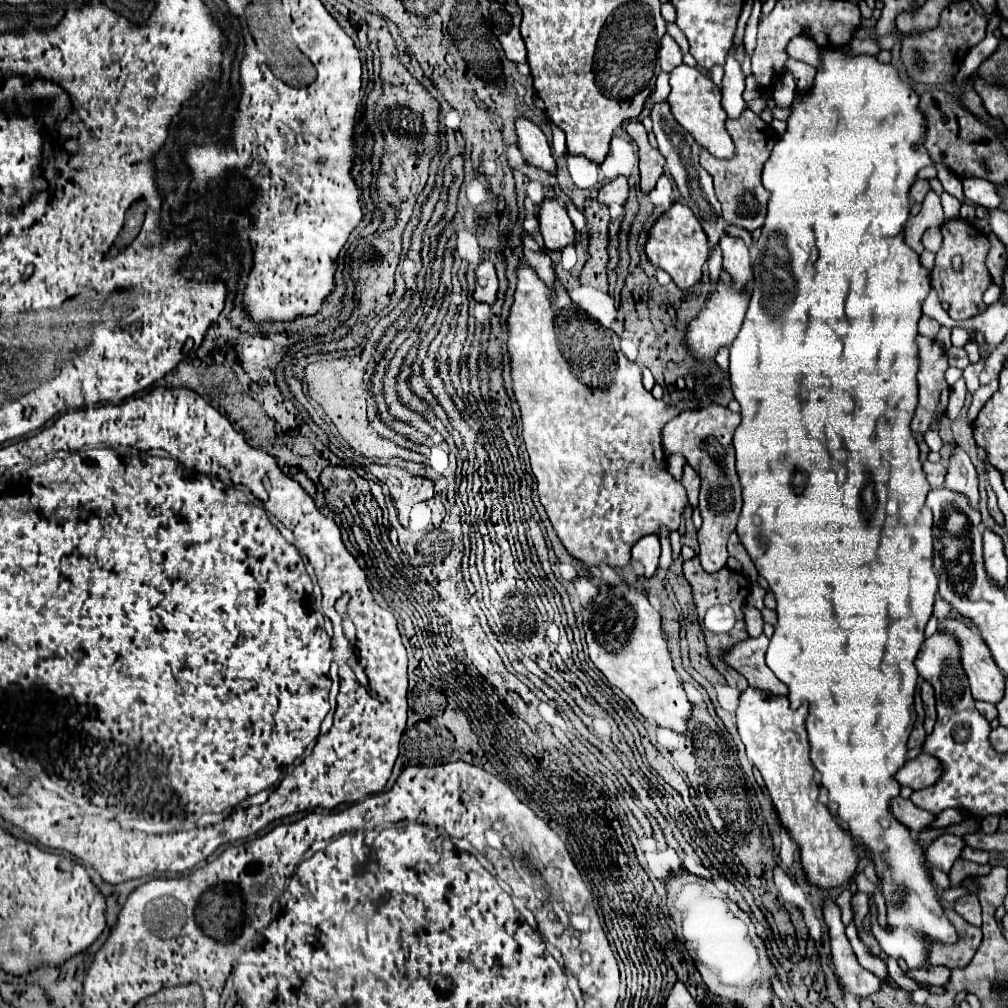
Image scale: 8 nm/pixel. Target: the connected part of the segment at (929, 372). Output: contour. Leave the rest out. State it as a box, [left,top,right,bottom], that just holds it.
[911,337,949,433]

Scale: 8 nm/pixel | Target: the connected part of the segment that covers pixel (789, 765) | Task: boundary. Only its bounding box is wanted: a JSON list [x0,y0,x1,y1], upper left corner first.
[737,687,857,889]

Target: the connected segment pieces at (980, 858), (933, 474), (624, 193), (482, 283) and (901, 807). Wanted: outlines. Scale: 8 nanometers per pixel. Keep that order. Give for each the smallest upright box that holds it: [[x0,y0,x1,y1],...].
[[961,847,989,863],[923,461,947,489],[599,175,629,205],[473,261,499,303],[891,797,935,833]]

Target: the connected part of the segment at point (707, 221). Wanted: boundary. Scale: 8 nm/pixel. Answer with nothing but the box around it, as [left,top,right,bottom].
[651,101,725,245]

